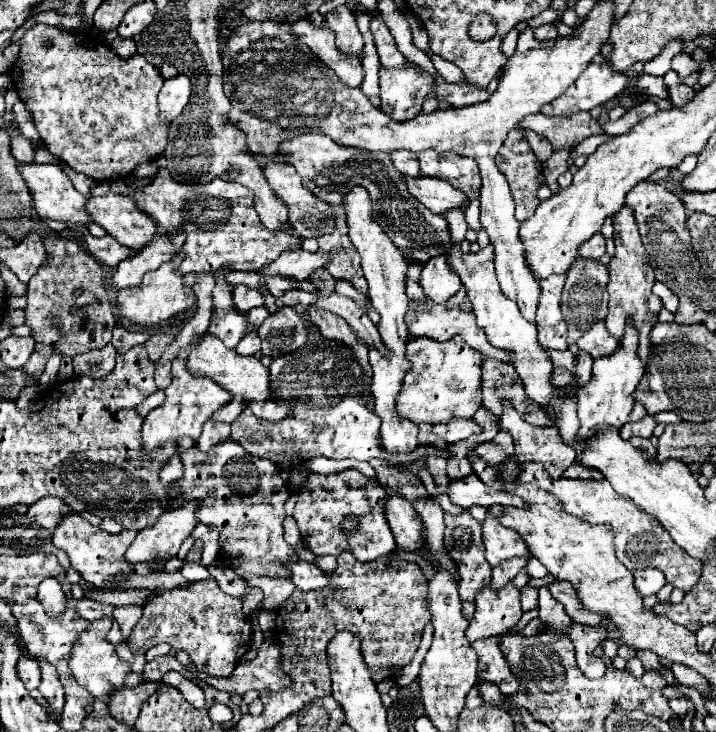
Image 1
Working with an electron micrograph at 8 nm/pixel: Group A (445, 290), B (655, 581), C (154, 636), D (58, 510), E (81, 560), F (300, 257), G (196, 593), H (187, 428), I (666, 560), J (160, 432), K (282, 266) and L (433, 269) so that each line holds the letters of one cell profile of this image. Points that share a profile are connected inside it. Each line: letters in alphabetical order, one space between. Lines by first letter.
A L
B
C G
D
E
F K
H J
I

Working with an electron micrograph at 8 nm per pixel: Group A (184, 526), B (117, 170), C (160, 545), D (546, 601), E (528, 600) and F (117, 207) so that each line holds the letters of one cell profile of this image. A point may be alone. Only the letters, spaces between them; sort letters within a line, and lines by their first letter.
A C
B
D
E
F

